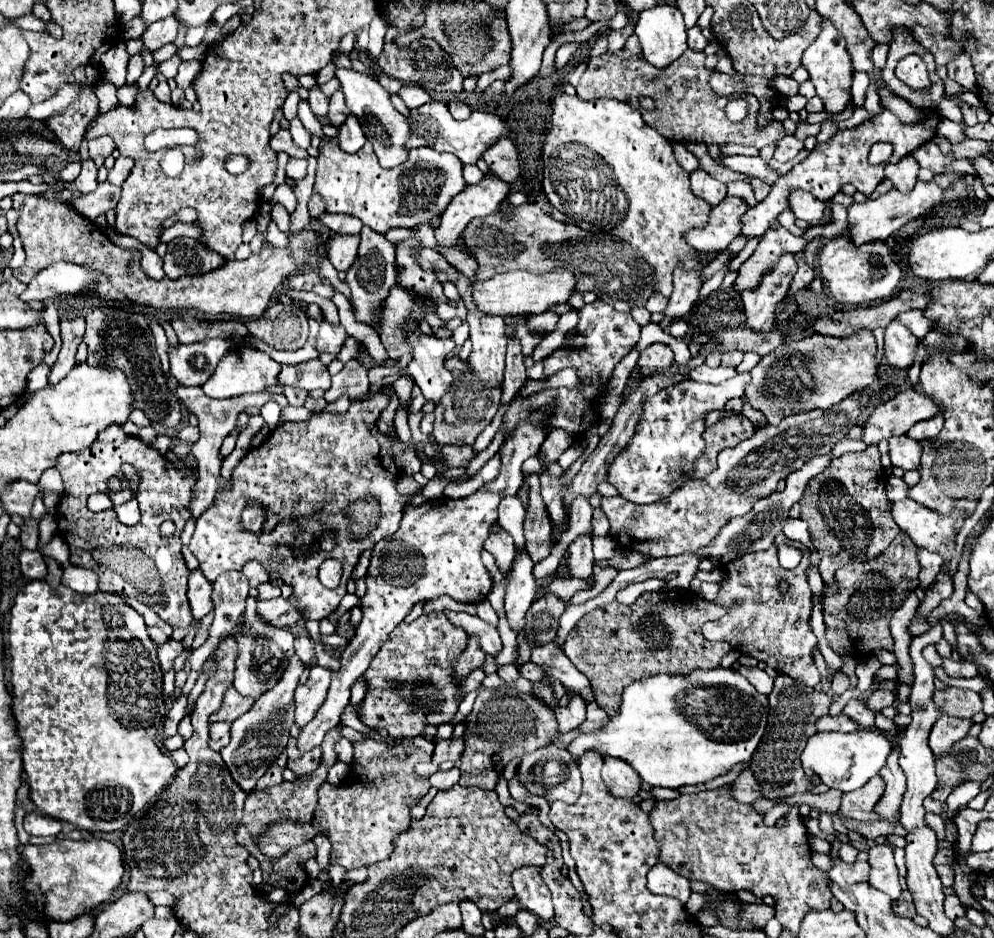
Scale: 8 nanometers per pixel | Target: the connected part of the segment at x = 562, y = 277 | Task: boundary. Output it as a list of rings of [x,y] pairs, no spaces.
[[[556,269],[546,275],[534,275],[528,271],[514,271],[514,273],[502,273],[484,281],[472,283],[472,301],[480,313],[486,315],[536,315],[544,313],[550,305],[566,303],[574,291],[576,279],[566,269]]]

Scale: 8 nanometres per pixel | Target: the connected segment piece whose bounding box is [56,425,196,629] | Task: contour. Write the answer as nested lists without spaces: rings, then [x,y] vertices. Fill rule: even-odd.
[[[110,425],[108,429],[100,431],[96,441],[82,451],[62,453],[56,467],[64,481],[64,493],[56,509],[56,521],[58,533],[64,537],[70,549],[70,563],[76,567],[80,565],[92,569],[98,575],[100,591],[120,593],[128,597],[132,595],[150,605],[156,615],[174,629],[188,627],[194,617],[188,609],[186,599],[186,583],[190,571],[180,553],[180,533],[190,519],[190,511],[184,505],[190,505],[196,473],[184,461],[172,463],[156,449],[142,443],[138,437],[126,435],[120,425]],[[126,461],[136,465],[142,475],[140,491],[136,495],[142,517],[138,525],[132,527],[122,525],[114,509],[94,513],[86,507],[88,495],[96,491],[106,493],[114,505],[122,505],[134,497],[134,493],[128,489],[126,479],[122,479],[122,487],[116,493],[108,487],[110,477],[124,477],[120,467]],[[166,519],[172,519],[176,525],[176,531],[170,537],[160,535],[160,525]]]

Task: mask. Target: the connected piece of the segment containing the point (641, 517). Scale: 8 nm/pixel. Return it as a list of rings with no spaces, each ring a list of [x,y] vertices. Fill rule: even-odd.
[[[882,391],[864,395],[860,399],[846,397],[828,411],[814,409],[802,415],[790,415],[782,419],[778,427],[764,425],[750,439],[736,447],[724,449],[718,455],[716,471],[706,475],[702,481],[688,481],[664,501],[656,501],[652,505],[634,505],[618,495],[602,497],[600,507],[610,521],[608,537],[648,559],[698,551],[700,547],[708,545],[732,517],[746,515],[758,499],[772,495],[778,483],[792,471],[800,469],[808,459],[814,455],[828,455],[832,447],[846,437],[848,429],[856,425],[860,417],[860,405],[878,395],[882,395]]]

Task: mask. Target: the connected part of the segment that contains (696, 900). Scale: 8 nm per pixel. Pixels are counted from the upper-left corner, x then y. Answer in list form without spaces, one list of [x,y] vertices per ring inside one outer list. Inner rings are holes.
[[[692,893],[688,903],[686,903],[686,911],[690,915],[698,915],[698,911],[704,907],[704,895],[702,893]]]

